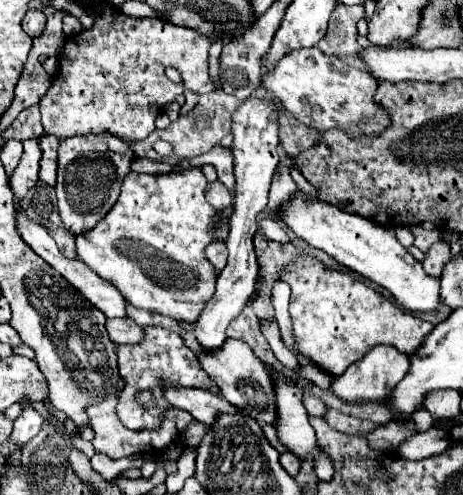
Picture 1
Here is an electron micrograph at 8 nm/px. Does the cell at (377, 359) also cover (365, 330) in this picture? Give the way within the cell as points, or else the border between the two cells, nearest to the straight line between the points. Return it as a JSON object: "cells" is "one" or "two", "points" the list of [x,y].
{"cells":"two","points":[[350,366],[350,364],[357,363],[358,360],[361,360],[368,352],[371,352],[380,344],[394,347],[398,352],[404,354]]}

